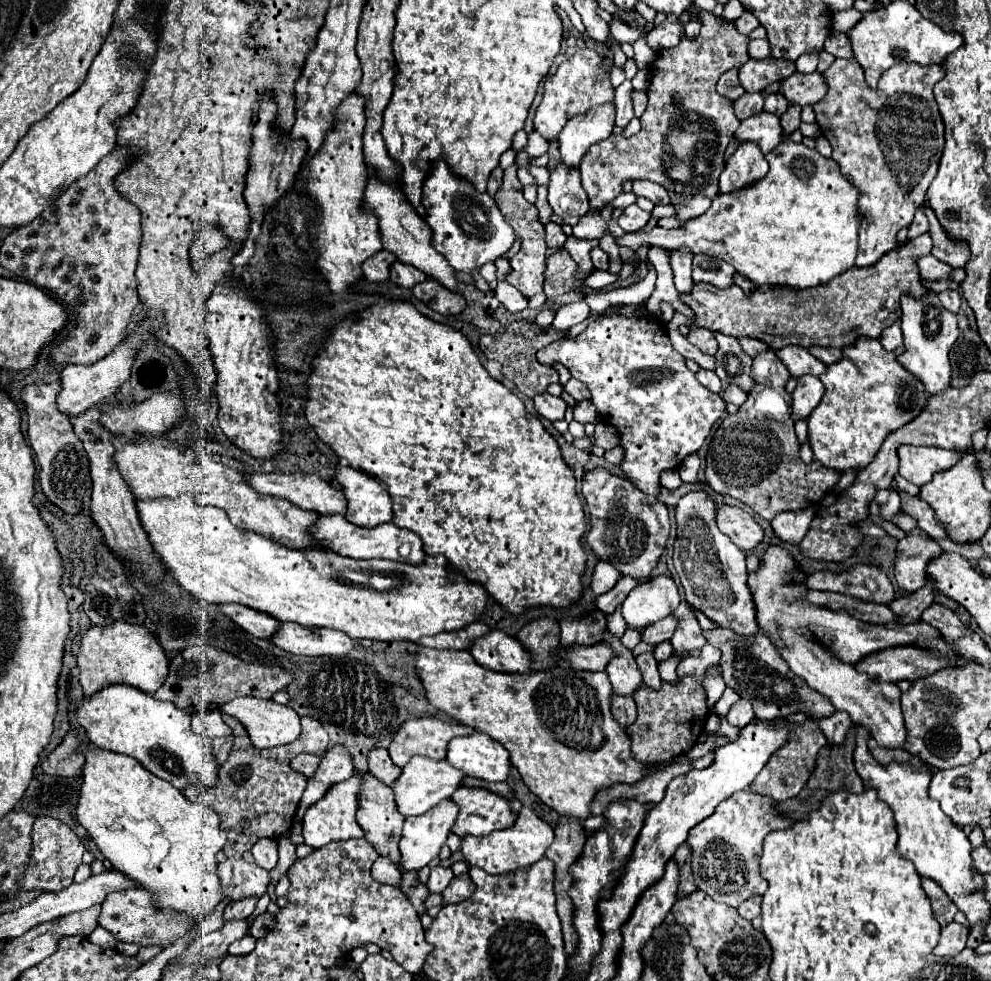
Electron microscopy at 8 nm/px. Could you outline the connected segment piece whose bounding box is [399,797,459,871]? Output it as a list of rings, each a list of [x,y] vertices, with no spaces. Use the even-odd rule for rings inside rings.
[[[449,797],[431,807],[427,813],[405,819],[399,841],[403,871],[419,871],[439,855],[439,849],[457,819],[457,811],[459,807]]]

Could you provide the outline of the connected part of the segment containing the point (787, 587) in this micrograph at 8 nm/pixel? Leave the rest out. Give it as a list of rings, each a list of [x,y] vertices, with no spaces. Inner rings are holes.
[[[775,543],[765,549],[765,553],[759,559],[757,571],[749,575],[749,589],[753,593],[757,609],[757,625],[765,635],[769,635],[769,639],[773,639],[773,645],[777,649],[785,649],[785,643],[779,637],[781,627],[807,629],[843,663],[855,665],[863,657],[881,649],[913,645],[913,639],[929,639],[929,635],[941,635],[935,627],[929,627],[925,621],[917,621],[911,625],[869,625],[853,619],[847,611],[829,611],[829,607],[809,607],[809,603],[805,603],[805,591],[811,591],[809,587],[805,587],[807,577],[809,575],[797,567],[797,561],[791,557],[791,553],[783,545]]]

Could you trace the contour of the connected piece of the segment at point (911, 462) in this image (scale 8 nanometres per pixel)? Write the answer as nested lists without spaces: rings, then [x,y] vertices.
[[[901,445],[899,447],[899,473],[907,481],[915,485],[925,485],[931,481],[933,473],[943,471],[955,465],[961,457],[961,451],[947,451],[937,447],[915,447],[915,445]]]

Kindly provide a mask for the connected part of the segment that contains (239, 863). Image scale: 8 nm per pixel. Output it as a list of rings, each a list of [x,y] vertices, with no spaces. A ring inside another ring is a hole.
[[[227,859],[219,863],[217,873],[223,885],[223,897],[231,897],[231,901],[257,895],[261,897],[269,883],[269,873],[255,863],[245,863],[243,859]]]

